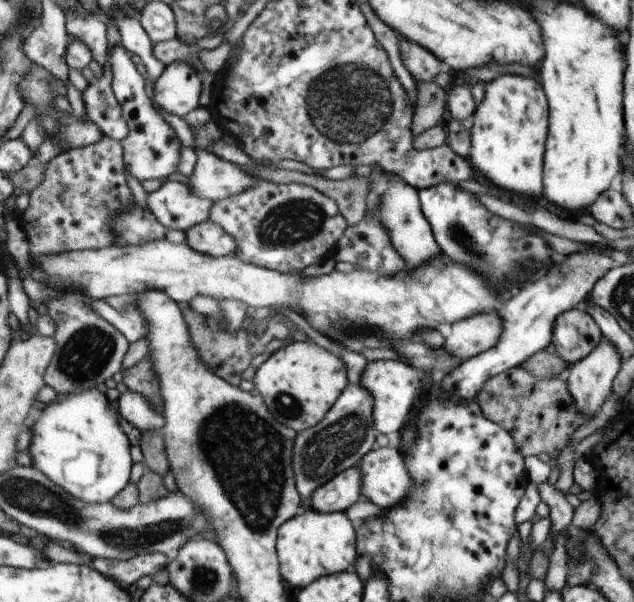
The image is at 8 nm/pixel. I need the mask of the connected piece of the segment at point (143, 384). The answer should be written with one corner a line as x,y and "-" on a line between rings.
149,355
136,367
123,370
120,379
131,392
142,393
156,409
163,412
165,401
161,392
161,379
156,374
153,359

